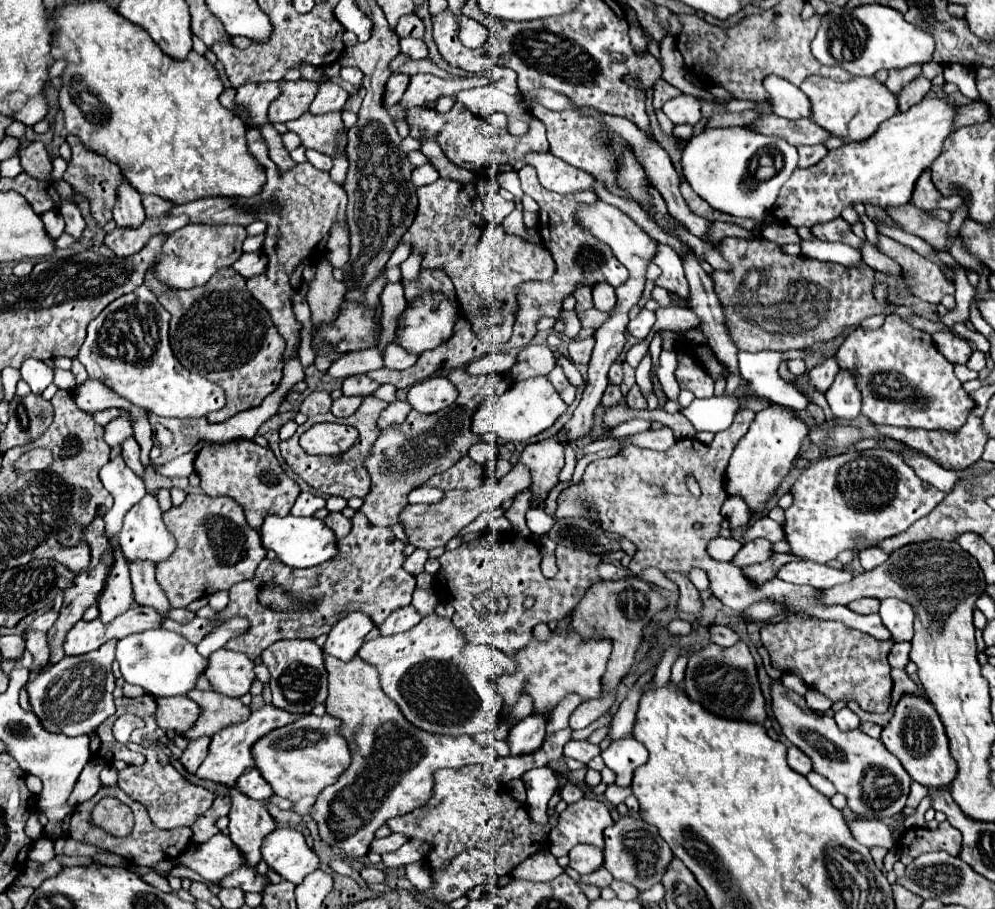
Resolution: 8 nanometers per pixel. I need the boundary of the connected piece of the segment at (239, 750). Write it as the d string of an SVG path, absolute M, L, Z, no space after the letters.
M265 705L263 709L259 711L253 711L251 717L243 723L237 723L237 725L231 725L219 733L215 733L211 737L211 745L209 745L209 755L207 759L201 763L201 767L197 769L197 777L203 779L203 781L213 781L213 783L221 783L225 787L231 787L239 775L247 769L253 767L253 757L251 757L251 745L253 741L257 741L261 735L269 733L271 729L277 729L277 727L283 727L285 723L291 723L293 719L299 719L303 715L293 715L293 713L287 713L287 711L281 711L273 705Z

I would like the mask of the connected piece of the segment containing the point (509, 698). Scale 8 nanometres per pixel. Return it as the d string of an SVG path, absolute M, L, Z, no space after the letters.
M567 629L565 633L551 633L549 641L539 643L537 639L531 639L531 643L517 651L513 659L517 659L517 675L503 675L497 679L497 689L499 695L503 697L505 705L513 707L521 693L525 691L527 695L533 697L535 701L535 713L547 713L551 711L565 695L577 693L583 699L595 699L601 695L603 685L601 677L605 673L607 659L611 655L611 645L607 639L591 639L583 641L575 629Z

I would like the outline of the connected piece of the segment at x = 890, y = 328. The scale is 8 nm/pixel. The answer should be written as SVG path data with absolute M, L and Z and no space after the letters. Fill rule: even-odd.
M899 315L885 317L885 323L879 329L857 327L833 357L841 371L851 371L855 375L857 389L863 395L863 415L873 423L955 433L965 425L975 407L975 401L969 399L963 383L955 377L953 365L933 347L931 335L911 327ZM877 373L899 373L915 391L911 393L913 397L901 401L881 397L881 393L875 393Z

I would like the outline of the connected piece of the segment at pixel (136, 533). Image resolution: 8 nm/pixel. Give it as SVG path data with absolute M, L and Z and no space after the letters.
M145 495L141 499L141 503L133 505L131 511L125 515L123 529L119 533L119 549L129 563L131 561L151 561L153 565L157 565L173 555L175 537L167 531L163 519L161 519L161 509L153 495Z

